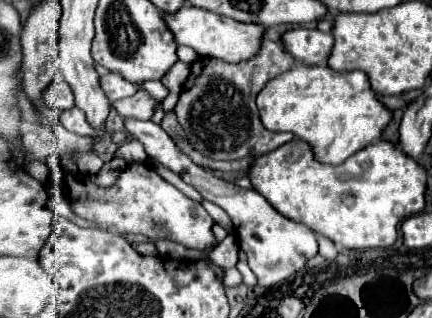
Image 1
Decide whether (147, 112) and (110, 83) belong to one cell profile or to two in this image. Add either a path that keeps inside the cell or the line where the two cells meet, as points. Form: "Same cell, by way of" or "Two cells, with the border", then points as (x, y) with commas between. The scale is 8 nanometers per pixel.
Two cells, with the border (111, 103), (125, 98), (130, 98), (131, 96), (133, 96), (133, 94), (136, 94), (138, 92), (138, 88)

